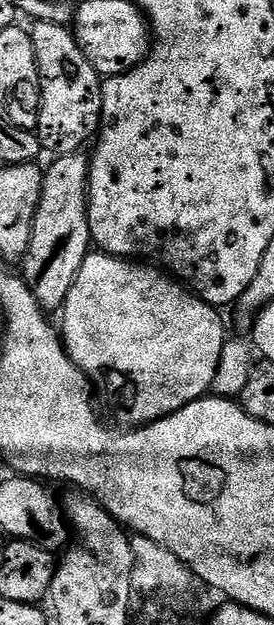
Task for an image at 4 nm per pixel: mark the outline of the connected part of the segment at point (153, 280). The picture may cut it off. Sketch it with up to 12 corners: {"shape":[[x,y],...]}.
{"shape":[[92,251],[66,354],[119,426],[205,397],[228,340],[161,268]]}

